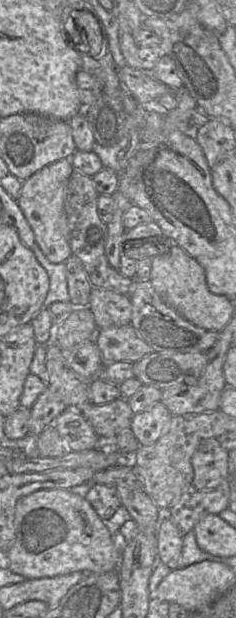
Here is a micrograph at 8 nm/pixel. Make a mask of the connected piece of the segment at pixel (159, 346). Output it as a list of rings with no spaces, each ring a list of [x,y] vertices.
[[[135,279],[134,290],[127,295],[133,306],[130,325],[98,329],[93,338],[105,365],[115,361],[135,363],[153,351],[205,353],[216,343],[219,331],[207,330],[189,322],[163,301],[150,281]]]

